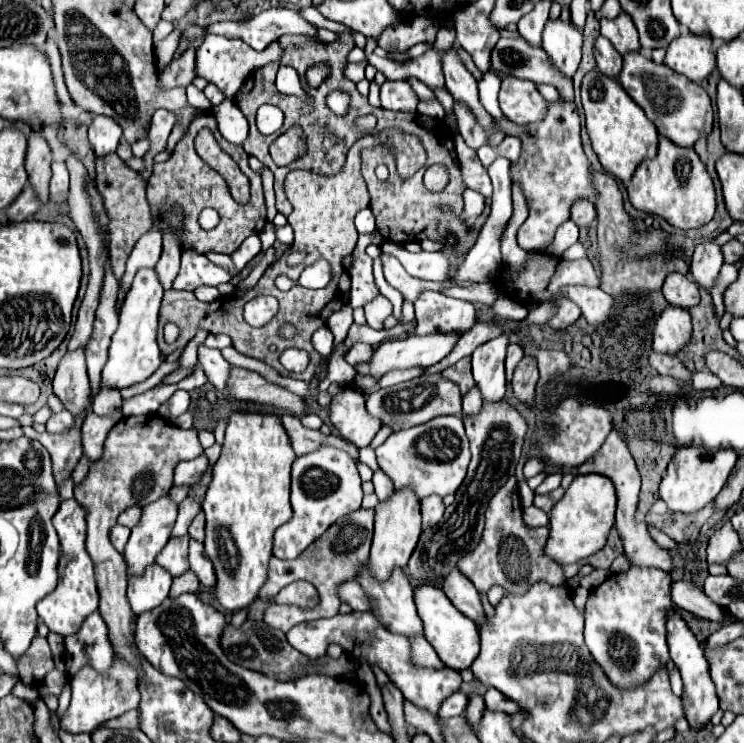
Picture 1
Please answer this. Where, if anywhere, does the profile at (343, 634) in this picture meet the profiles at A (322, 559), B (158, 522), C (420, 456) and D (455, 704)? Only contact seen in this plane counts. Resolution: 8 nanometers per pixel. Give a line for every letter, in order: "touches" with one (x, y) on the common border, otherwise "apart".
A: touches (311, 620)
B: apart
C: apart
D: touches (443, 701)

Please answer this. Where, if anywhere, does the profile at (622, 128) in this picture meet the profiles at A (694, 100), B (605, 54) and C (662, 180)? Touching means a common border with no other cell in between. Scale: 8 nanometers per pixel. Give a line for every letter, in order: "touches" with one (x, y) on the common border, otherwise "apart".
A: touches (639, 107)
B: touches (605, 75)
C: touches (645, 159)

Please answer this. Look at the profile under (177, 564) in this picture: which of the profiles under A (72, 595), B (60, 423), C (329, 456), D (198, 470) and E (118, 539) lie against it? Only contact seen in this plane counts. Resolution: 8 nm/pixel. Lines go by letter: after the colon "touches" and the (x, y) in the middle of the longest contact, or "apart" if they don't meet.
A: apart
B: apart
C: apart
D: apart
E: apart

